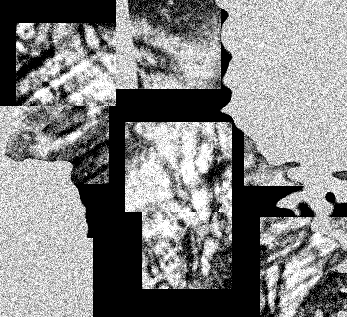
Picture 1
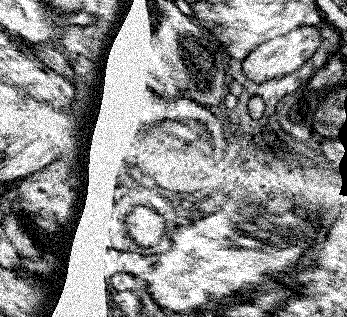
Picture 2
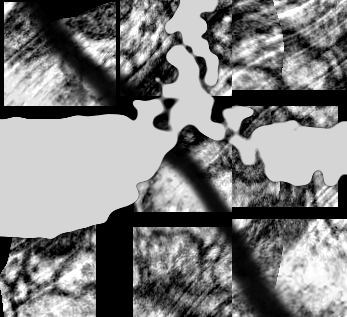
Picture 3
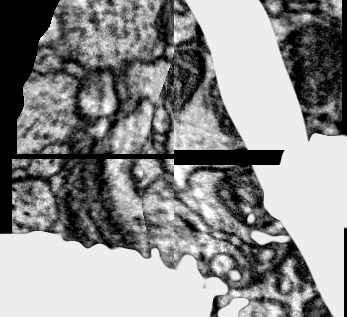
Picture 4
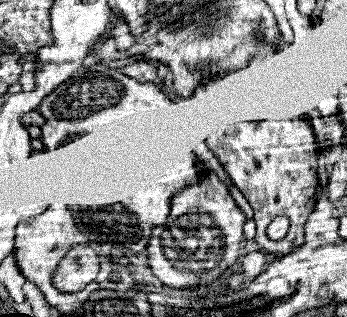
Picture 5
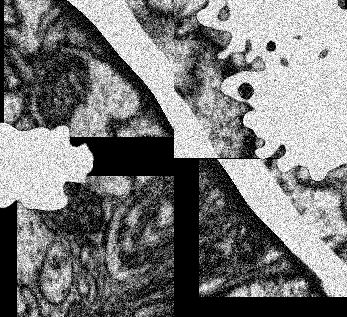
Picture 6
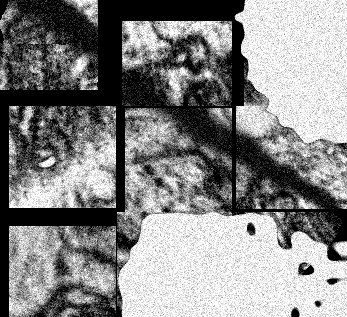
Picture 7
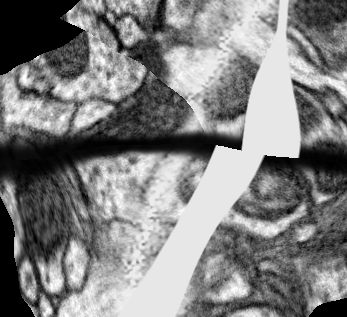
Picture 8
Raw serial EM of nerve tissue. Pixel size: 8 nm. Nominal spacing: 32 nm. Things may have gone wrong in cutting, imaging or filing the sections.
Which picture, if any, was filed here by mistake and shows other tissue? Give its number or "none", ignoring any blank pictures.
none

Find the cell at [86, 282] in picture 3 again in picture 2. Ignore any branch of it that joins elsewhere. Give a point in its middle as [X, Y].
[122, 281]

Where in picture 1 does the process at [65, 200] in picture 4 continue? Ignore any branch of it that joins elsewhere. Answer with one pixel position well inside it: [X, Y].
[174, 22]

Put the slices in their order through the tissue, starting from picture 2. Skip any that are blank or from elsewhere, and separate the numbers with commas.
2, 7, 6, 5, 1, 4, 8, 3

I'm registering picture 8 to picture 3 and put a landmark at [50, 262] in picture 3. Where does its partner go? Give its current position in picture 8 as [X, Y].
[54, 262]

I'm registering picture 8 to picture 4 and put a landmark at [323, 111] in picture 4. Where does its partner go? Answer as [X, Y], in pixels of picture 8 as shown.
[319, 195]

